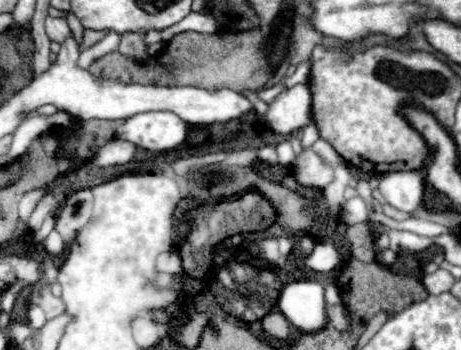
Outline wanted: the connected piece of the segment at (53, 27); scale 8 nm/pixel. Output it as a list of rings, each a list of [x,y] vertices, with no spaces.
[[[47,16],[45,30],[47,30],[49,40],[59,42],[59,44],[63,44],[63,40],[67,40],[67,36],[73,36],[67,20],[63,20],[63,18],[51,18],[51,16]]]

